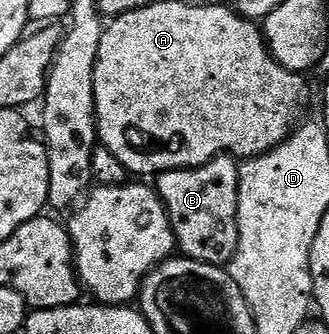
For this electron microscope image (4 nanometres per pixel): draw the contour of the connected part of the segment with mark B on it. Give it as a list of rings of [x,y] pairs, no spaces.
[[[221,154],[219,157],[211,159],[207,164],[196,166],[190,170],[165,170],[162,174],[156,175],[155,189],[169,217],[169,223],[177,241],[177,250],[184,257],[196,262],[202,262],[208,266],[228,267],[230,260],[233,259],[239,248],[239,224],[237,223],[237,213],[239,212],[238,159],[228,154]]]

